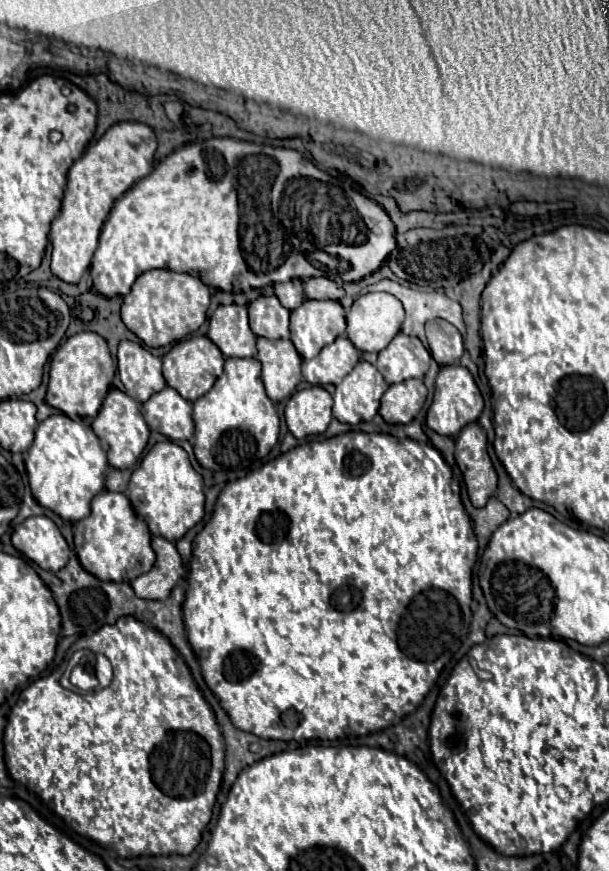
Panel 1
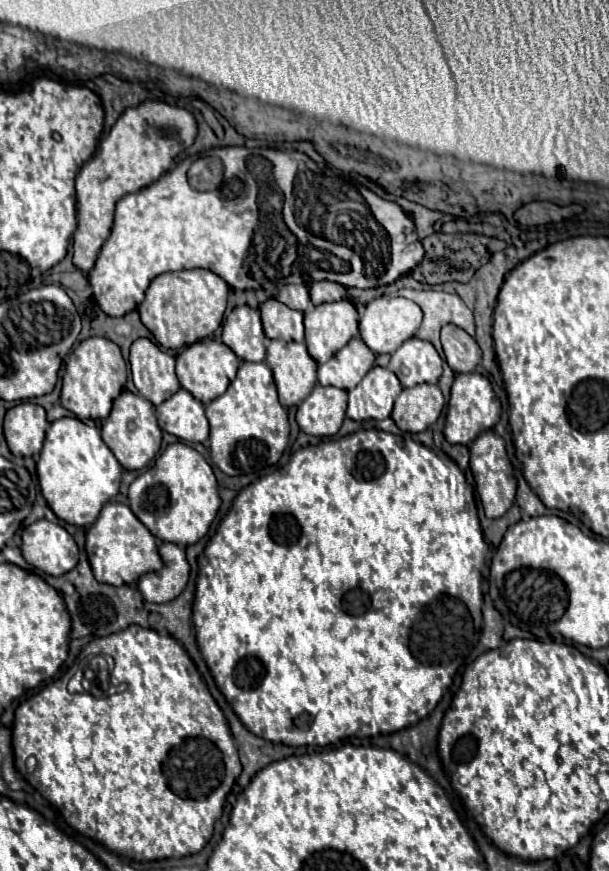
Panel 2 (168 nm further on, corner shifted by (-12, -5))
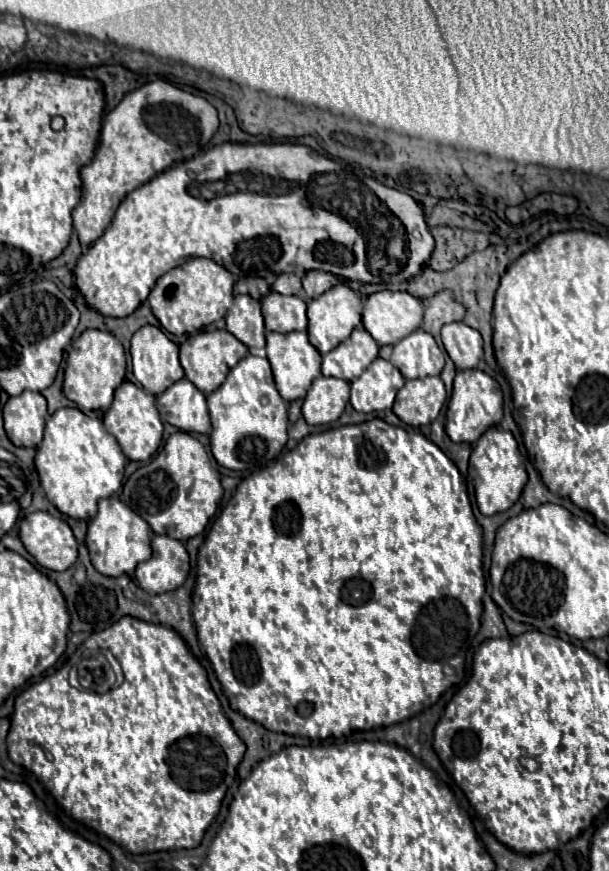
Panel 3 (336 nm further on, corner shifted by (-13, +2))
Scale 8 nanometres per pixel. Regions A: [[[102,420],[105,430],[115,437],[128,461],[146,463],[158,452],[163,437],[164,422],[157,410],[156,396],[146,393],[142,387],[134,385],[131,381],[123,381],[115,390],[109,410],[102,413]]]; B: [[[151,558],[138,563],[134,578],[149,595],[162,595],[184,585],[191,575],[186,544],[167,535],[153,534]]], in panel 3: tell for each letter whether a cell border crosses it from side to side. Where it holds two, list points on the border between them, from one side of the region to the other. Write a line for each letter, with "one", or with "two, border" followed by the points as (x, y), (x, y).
A: one
B: one

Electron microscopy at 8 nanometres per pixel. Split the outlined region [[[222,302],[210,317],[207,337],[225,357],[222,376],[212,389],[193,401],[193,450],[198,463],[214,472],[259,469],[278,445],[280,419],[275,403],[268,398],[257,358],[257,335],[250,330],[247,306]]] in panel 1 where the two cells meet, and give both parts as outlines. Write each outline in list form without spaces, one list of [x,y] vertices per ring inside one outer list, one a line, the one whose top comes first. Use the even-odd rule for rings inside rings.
[[[222,302],[210,317],[207,337],[222,351],[223,357],[257,356],[257,335],[250,330],[247,306]]]
[[[257,356],[225,358],[222,376],[212,389],[193,401],[193,450],[198,463],[214,472],[259,469],[278,445],[280,419],[275,403],[268,398]]]

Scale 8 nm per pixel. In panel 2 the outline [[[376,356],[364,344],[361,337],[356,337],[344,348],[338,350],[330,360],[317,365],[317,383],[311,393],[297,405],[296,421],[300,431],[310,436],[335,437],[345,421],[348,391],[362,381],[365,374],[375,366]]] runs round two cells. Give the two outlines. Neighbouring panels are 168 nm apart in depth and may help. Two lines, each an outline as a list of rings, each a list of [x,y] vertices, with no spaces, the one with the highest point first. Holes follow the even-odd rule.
[[[356,337],[338,350],[330,360],[317,365],[317,383],[348,392],[375,366],[376,356],[361,337]]]
[[[316,383],[311,393],[297,405],[300,431],[310,436],[335,437],[345,421],[348,392]]]

